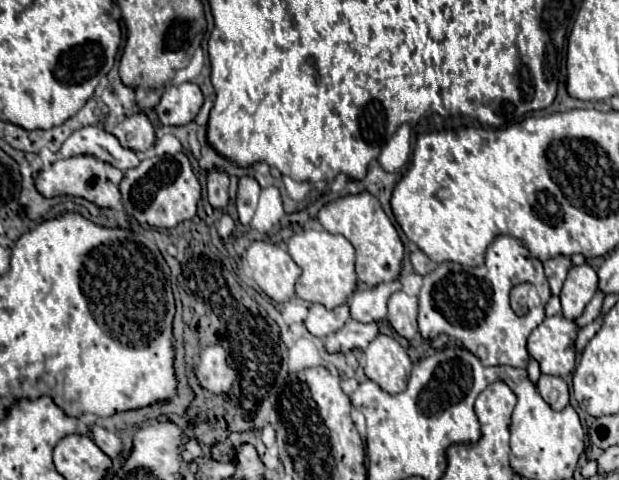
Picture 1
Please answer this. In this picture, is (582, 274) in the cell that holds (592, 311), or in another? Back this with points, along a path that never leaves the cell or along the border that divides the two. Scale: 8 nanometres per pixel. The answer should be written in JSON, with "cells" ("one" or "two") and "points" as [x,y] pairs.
{"cells":"two","points":[[576,320],[580,315],[582,315],[584,309],[586,308],[586,305],[590,303],[590,301],[594,298],[594,295],[599,290]]}

